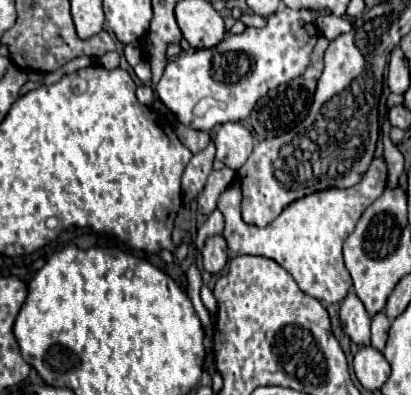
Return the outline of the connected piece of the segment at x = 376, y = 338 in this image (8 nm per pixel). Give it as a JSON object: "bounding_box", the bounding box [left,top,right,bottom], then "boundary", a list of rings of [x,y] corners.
{"bounding_box":[372,312,390,350],"boundary":[[[378,312],[372,318],[372,348],[384,350],[388,340],[388,330],[390,330],[390,320],[386,318],[384,312]]]}

